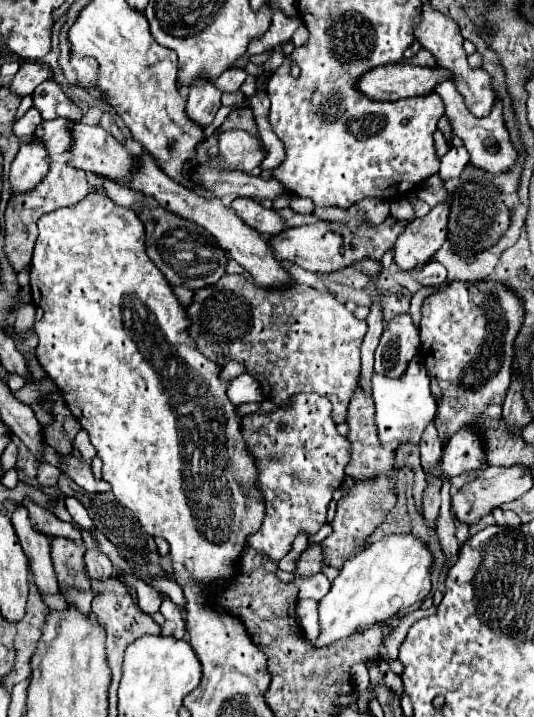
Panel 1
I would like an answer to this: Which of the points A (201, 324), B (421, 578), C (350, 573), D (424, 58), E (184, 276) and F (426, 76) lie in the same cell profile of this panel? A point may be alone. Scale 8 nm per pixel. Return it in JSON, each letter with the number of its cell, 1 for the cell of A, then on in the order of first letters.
{"A":1,"B":2,"C":2,"D":3,"E":4,"F":5}

